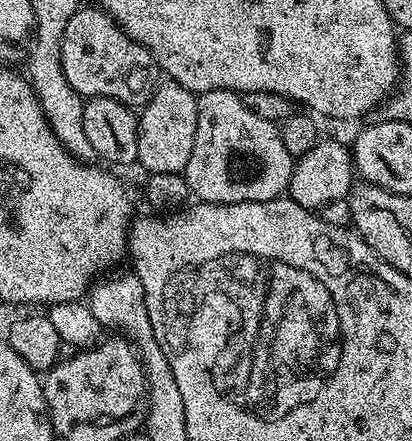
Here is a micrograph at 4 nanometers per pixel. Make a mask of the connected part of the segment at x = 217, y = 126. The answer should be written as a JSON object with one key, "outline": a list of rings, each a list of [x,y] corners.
{"outline":[[[210,90],[196,97],[198,106],[198,130],[194,134],[194,150],[190,150],[190,162],[182,173],[191,195],[206,204],[237,204],[238,202],[266,202],[279,200],[288,191],[292,177],[294,157],[286,150],[281,125],[258,118],[254,110],[245,106],[237,93],[226,90]]]}

